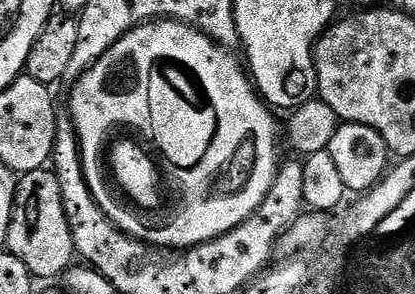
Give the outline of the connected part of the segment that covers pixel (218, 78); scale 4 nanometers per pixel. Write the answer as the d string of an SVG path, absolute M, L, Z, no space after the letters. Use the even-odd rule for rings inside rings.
M155 20L153 22L146 23L146 25L144 26L137 26L135 30L130 30L123 36L123 38L121 38L120 40L116 40L116 44L112 44L112 48L110 48L108 52L104 54L104 56L100 56L100 60L98 61L98 63L94 65L94 67L91 70L86 71L84 77L79 82L82 82L82 83L80 83L79 86L76 87L74 90L74 119L72 119L72 125L74 129L77 130L78 132L78 140L82 147L82 171L84 172L84 176L86 177L86 183L90 185L90 191L92 191L93 194L95 194L96 196L102 196L102 193L104 193L106 190L106 178L108 182L108 153L106 154L106 133L108 133L109 130L113 128L113 126L124 126L124 128L142 130L143 133L147 135L147 137L149 137L150 139L154 139L154 141L156 142L156 148L160 148L161 150L164 150L166 152L166 155L168 155L170 162L174 163L175 173L177 175L176 179L178 179L179 184L184 191L184 195L185 195L185 199L187 203L185 207L181 209L181 211L177 213L175 218L172 219L171 221L165 221L160 216L155 216L153 213L150 213L150 212L142 213L142 212L139 212L137 209L127 208L125 205L122 205L123 207L118 206L115 208L115 210L113 210L112 208L107 209L106 215L108 216L108 220L112 220L112 224L116 228L120 228L121 230L123 230L123 232L125 232L125 234L127 234L128 236L132 236L133 238L135 238L136 240L140 240L141 242L149 242L150 245L152 246L161 246L167 250L189 250L190 247L192 246L199 246L200 244L204 244L205 242L210 242L214 238L219 238L220 236L224 236L232 228L236 228L244 220L248 220L249 218L251 218L251 216L254 215L254 213L256 212L256 208L260 208L260 204L264 204L264 200L266 199L267 196L270 195L270 187L274 185L274 179L277 178L278 171L280 169L280 161L278 162L278 134L276 131L273 130L272 127L269 126L268 123L266 123L266 121L268 121L270 118L271 111L268 109L266 103L262 101L257 89L255 89L255 87L252 85L251 79L248 77L247 71L244 69L243 63L240 61L239 55L237 58L237 56L234 55L234 52L231 52L225 46L219 46L218 43L210 39L210 37L207 34L201 34L198 30L195 30L193 26L187 26L186 23L184 22L176 22L173 20ZM251 139L256 144L256 169L254 170L254 182L246 182L248 184L248 189L244 191L244 193L241 196L239 196L239 198L233 198L229 200L210 200L208 198L207 185L208 185L208 180L211 179L214 171L220 168L221 165L228 164L229 162L233 162L234 157L236 156L238 150L243 149L246 143L251 141Z

